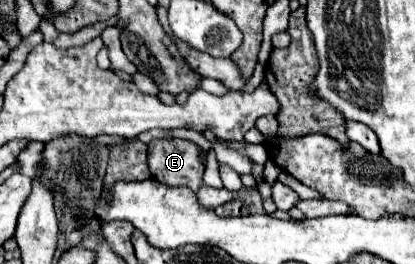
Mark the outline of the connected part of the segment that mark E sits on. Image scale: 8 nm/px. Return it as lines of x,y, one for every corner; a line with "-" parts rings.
157,140
149,144
151,174
167,186
187,186
198,192
208,155
189,140

